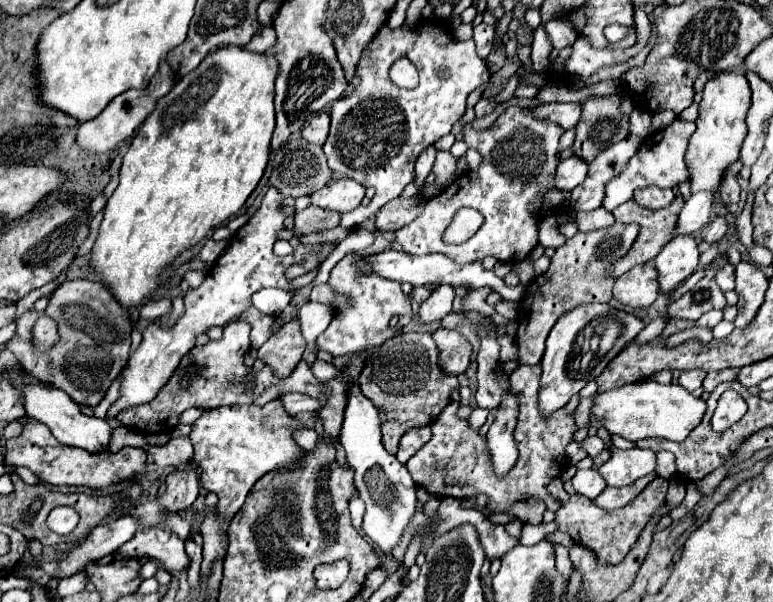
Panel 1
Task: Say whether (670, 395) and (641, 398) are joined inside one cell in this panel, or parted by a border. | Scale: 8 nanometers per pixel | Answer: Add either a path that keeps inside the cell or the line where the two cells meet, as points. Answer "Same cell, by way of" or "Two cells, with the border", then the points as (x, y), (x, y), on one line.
Same cell, by way of (656, 397)

